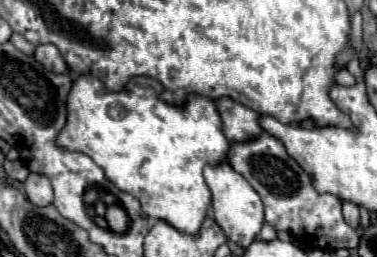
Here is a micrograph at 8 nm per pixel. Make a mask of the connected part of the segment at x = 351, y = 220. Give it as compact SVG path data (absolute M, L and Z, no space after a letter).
M343 202L343 216L345 216L345 222L353 228L353 230L359 230L361 226L361 220L359 220L359 208L351 202Z

